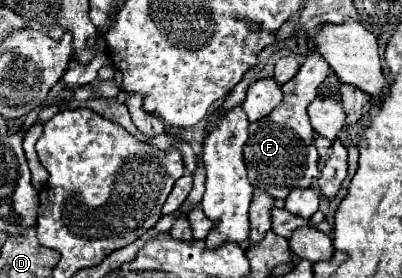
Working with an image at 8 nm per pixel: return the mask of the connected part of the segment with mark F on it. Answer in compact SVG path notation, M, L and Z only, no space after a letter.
M310 46L304 56L304 64L296 76L282 86L284 100L280 106L266 116L258 128L250 124L250 136L244 146L244 162L248 170L248 180L254 188L268 192L276 200L284 200L294 188L310 188L318 178L318 152L314 142L314 128L308 118L308 106L316 98L318 84L328 76L330 66L320 56L320 52Z

